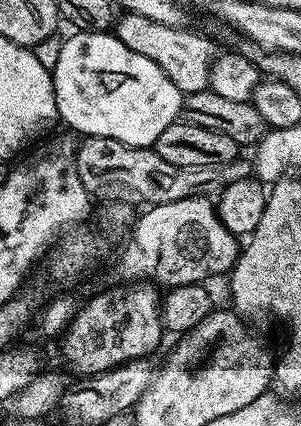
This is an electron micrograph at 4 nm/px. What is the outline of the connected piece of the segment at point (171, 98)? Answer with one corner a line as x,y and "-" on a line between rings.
77,30
76,35
67,36
61,45
58,63
51,70
52,85
57,99
57,113
62,123
81,131
81,136
97,135
114,141
122,141
128,147
152,147
172,123
181,118
185,94
166,77
150,57
126,49
114,33
108,31

